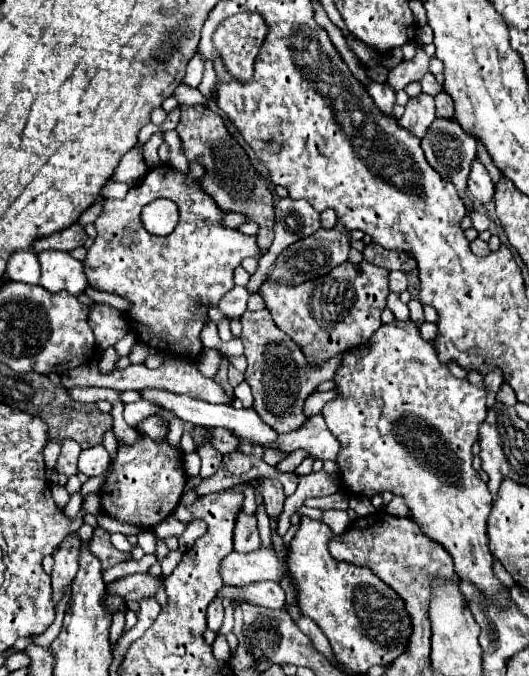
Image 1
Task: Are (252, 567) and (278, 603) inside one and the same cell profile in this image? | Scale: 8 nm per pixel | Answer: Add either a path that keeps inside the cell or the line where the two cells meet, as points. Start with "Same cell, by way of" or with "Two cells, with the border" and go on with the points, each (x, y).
Two cells, with the border (224, 586), (244, 586), (252, 584), (256, 581), (263, 580), (280, 582)

